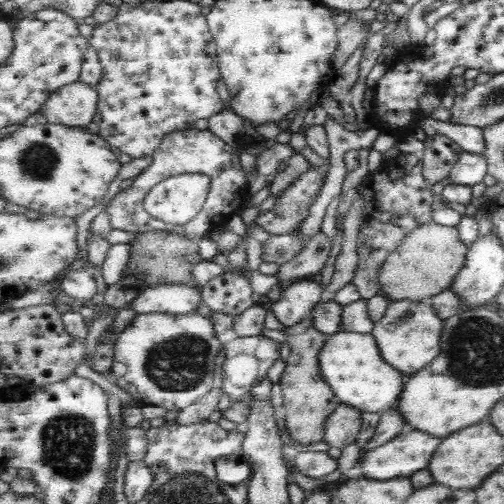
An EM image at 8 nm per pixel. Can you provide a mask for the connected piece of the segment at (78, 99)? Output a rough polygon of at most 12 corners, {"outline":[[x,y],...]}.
{"outline":[[77,81],[51,93],[49,123],[83,128],[98,113],[97,88]]}

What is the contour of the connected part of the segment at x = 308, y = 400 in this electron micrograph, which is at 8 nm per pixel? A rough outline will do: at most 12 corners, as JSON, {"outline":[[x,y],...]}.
{"outline":[[285,326],[283,418],[301,445],[326,437],[342,402],[323,376],[329,334]]}

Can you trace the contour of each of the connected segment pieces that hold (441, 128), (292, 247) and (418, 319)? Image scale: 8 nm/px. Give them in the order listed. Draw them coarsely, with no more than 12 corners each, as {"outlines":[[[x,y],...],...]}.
{"outlines":[[[430,119],[428,132],[445,133],[465,151],[482,155],[483,128]],[[301,226],[273,235],[261,248],[262,261],[278,268],[305,250]],[[431,297],[391,301],[375,323],[383,358],[414,375],[442,353]]]}

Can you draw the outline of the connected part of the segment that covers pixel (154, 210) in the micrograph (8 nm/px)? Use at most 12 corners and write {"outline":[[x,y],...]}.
{"outline":[[175,175],[150,190],[146,211],[184,225],[202,211],[207,175]]}

